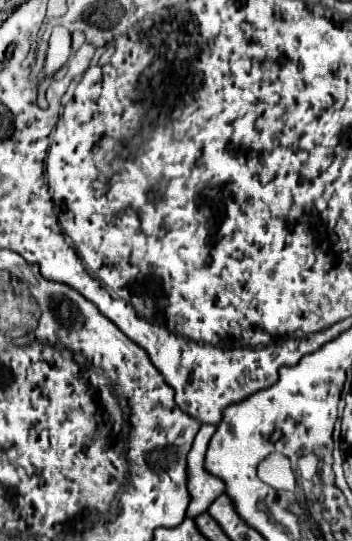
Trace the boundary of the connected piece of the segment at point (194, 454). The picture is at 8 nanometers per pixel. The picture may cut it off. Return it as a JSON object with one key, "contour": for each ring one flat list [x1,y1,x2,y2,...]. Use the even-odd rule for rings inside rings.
{"contour":[[202,425,192,449,188,453,188,493,190,493,190,505,186,511,186,517,196,517,208,509,208,503,212,503,218,495,224,493,224,483,216,477,206,475,204,471,204,455,210,437,214,435,216,425]]}

